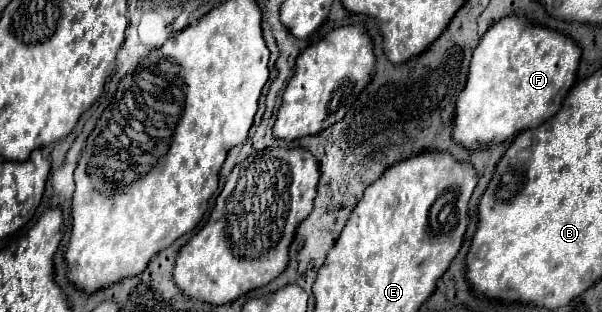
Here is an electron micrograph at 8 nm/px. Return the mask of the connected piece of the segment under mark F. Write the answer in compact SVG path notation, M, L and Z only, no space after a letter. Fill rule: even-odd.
M520 16L502 18L482 36L480 44L474 50L466 86L456 100L452 138L466 150L472 150L490 144L502 144L504 140L520 134L522 130L540 126L544 120L552 118L556 110L560 110L562 98L574 84L578 62L580 62L580 48L568 36L556 30L532 26Z

